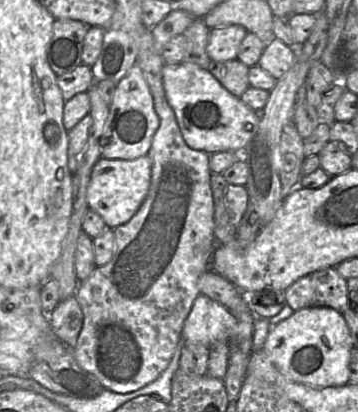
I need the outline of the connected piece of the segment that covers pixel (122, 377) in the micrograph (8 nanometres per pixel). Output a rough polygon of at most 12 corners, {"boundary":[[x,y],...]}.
{"boundary":[[152,30],[148,194],[79,282],[71,349],[104,389],[167,368],[216,247],[210,155],[184,141]]}

